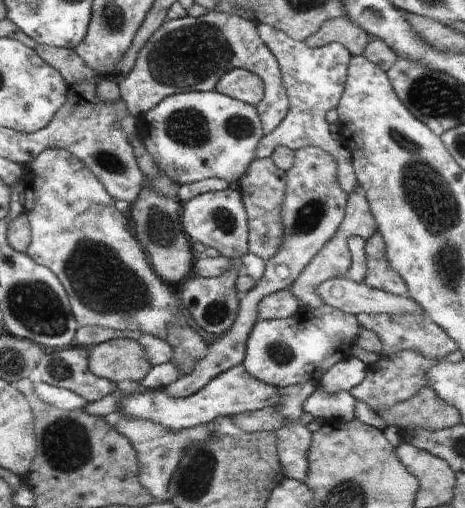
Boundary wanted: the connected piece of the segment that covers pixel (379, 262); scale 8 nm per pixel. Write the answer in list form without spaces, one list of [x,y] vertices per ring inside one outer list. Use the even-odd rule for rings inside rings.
[[[379,233],[375,234],[365,242],[367,257],[367,274],[364,281],[368,286],[379,289],[389,294],[408,296],[406,284],[391,270],[385,258],[385,245]]]

